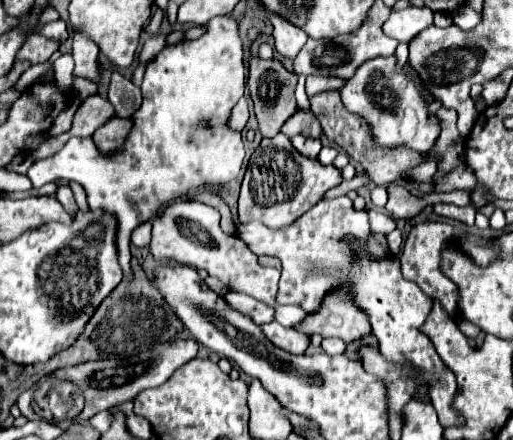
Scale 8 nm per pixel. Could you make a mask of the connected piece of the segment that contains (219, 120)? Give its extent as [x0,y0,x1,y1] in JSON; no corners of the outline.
[27,17,245,279]

